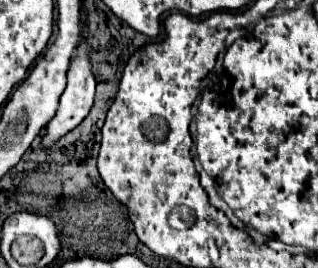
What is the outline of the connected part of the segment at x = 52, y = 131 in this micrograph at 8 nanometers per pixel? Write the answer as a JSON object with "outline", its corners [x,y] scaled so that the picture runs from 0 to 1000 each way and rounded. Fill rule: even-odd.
{"outline":[[[258,157],[214,261],[214,321],[189,358],[176,433],[145,463],[132,552],[164,552],[195,507],[233,485],[283,418],[296,381],[296,276],[283,246],[283,164]]]}

